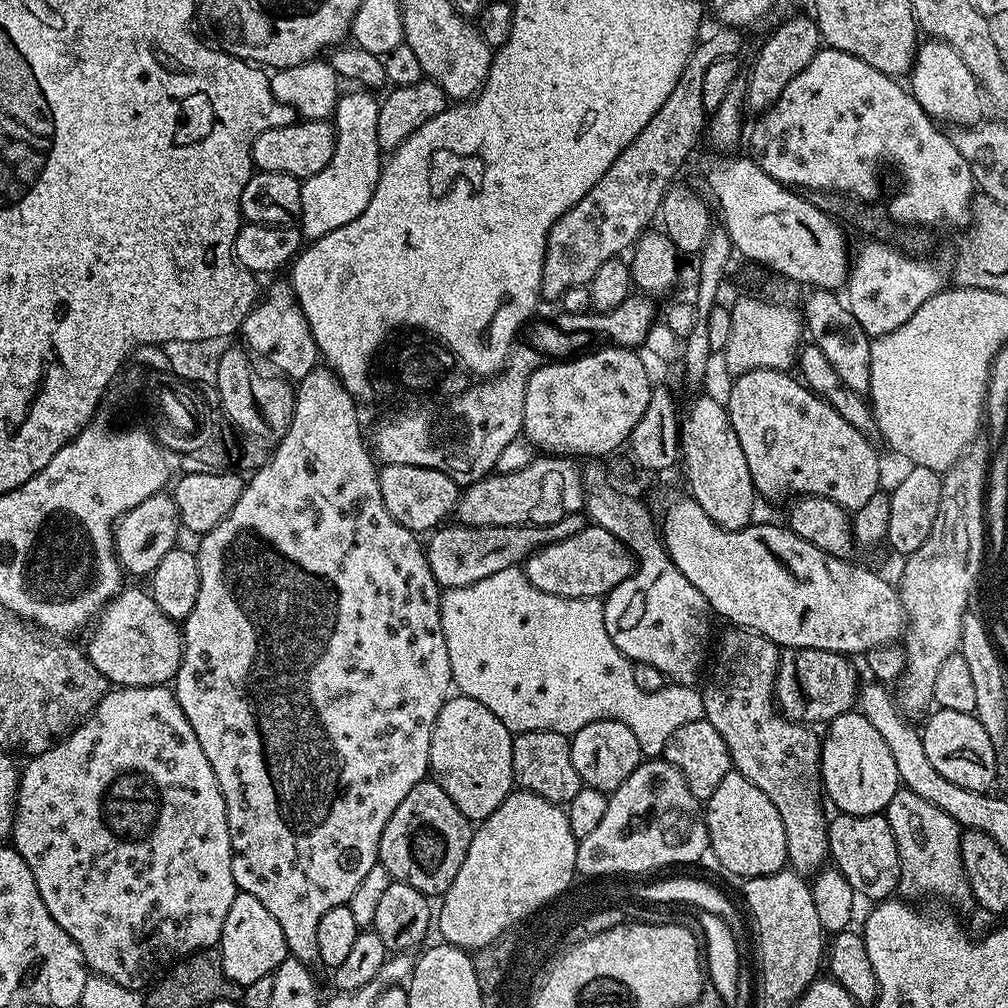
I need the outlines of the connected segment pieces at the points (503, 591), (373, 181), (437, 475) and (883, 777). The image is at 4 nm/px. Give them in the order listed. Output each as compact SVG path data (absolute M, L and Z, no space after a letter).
M520 566L498 570L498 574L490 574L490 578L470 586L447 589L440 597L440 613L455 691L482 702L513 734L557 731L571 738L582 726L590 726L590 722L617 720L634 730L634 738L638 738L645 757L659 757L674 730L686 726L686 722L704 719L700 692L673 682L653 692L642 690L634 682L633 662L615 648L606 632L603 608L604 601L599 596L562 598L538 590Z
M345 91L336 101L336 145L332 161L318 170L318 174L307 177L300 186L302 206L298 224L309 241L338 230L338 226L346 226L346 222L354 222L354 218L358 218L358 214L362 214L366 206L370 206L370 198L374 198L374 190L380 181L382 149L376 141L380 100L372 97L375 95L371 91L355 91Z
M384 464L379 473L382 500L386 502L386 508L399 524L410 531L417 534L431 533L455 513L462 488L454 482L454 478L442 474L442 470L430 470L426 466Z
M851 710L829 721L826 724L828 733L823 733L820 745L820 778L822 792L825 797L836 807L837 813L845 812L855 816L875 816L887 809L890 798L900 791L902 785L898 766L894 766L894 754L890 754L890 746L886 746L886 738L870 726L870 722L859 710Z

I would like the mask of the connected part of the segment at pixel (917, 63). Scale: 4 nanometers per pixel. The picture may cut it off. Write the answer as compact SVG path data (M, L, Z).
M929 39L917 47L912 71L908 76L910 94L925 113L937 121L950 122L954 126L970 126L981 121L982 90L970 73L966 62L959 58L958 52L944 41Z

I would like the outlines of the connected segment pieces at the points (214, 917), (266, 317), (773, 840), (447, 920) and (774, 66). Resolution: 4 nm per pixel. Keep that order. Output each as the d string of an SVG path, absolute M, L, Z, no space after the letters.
M155 684L153 688L113 687L105 692L83 724L73 728L53 748L31 757L25 764L28 765L25 768L23 765L16 790L16 817L10 840L16 852L22 854L26 866L30 866L30 874L34 874L34 882L38 882L38 894L42 894L42 902L46 902L50 918L54 918L54 922L74 938L78 950L82 950L84 963L95 975L110 978L110 982L118 982L118 986L144 990L173 962L219 945L222 926L226 926L226 914L230 914L230 906L238 891L232 869L226 802L222 798L218 778L214 778L214 770L210 770L210 761L206 754L202 754L198 734L194 734L194 726L190 726L171 687L163 684Z
M287 283L274 285L269 290L268 297L265 300L263 297L252 309L249 316L244 319L243 336L243 343L253 353L256 351L266 363L273 364L276 367L273 369L289 381L304 380L318 367L320 351L314 342L310 322L306 322L306 314L302 314L300 303Z
M733 770L726 774L716 795L706 801L704 821L708 827L710 856L726 871L739 878L785 871L788 864L786 826L782 826L782 817L770 798L766 798L766 794L741 772Z
M514 790L485 820L479 821L472 833L470 850L462 862L462 870L454 874L454 882L448 887L438 904L439 939L456 948L477 944L490 938L491 933L509 931L510 926L527 921L533 914L564 895L573 887L572 876L576 871L577 841L570 830L568 813L561 805L548 801L530 791Z
M789 15L782 24L778 25L772 33L764 40L764 45L760 48L760 53L756 56L756 61L752 64L752 69L746 72L746 87L744 99L747 107L756 111L756 114L763 114L772 107L772 103L786 90L786 82L794 78L797 74L802 74L806 66L810 66L810 58L819 52L822 47L820 31L815 19L811 15L796 16Z

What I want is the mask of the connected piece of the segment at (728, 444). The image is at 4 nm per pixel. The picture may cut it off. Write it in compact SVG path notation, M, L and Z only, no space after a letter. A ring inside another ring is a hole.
M705 394L698 396L685 412L683 409L678 420L678 452L684 455L687 491L718 526L746 528L753 523L752 511L758 497L750 478L750 466L746 466L746 454L742 454L742 442L734 434L727 407Z

